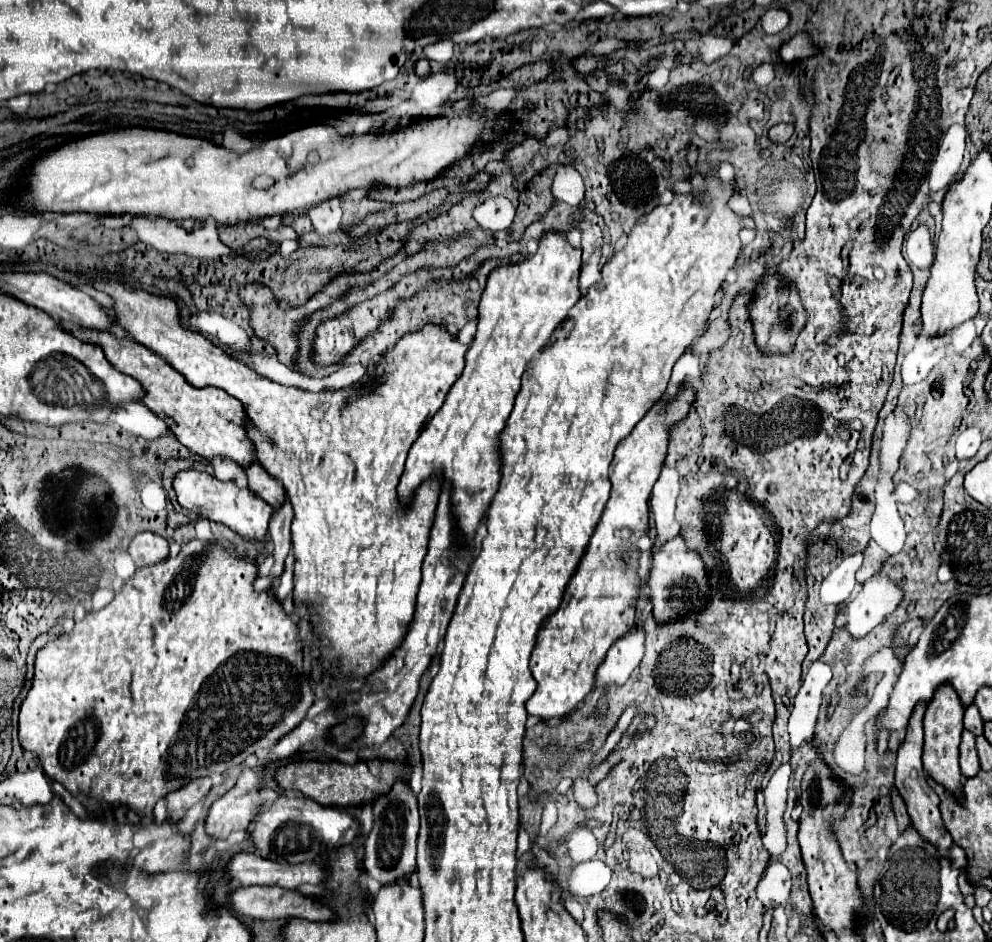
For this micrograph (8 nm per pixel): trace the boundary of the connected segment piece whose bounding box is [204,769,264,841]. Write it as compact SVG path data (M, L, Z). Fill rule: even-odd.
M246 769L238 783L210 807L210 813L204 821L206 835L214 841L226 841L234 831L246 831L254 819L258 807L264 803L258 795L260 789L260 771Z

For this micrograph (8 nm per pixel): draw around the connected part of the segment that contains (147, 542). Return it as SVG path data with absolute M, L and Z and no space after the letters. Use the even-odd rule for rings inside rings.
M144 531L130 541L128 553L132 555L136 567L156 565L168 559L168 541L156 533Z

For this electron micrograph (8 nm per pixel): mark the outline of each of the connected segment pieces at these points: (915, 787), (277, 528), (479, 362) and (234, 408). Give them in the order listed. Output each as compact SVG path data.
M924 701L918 703L918 707L914 707L914 713L908 721L908 727L906 727L906 737L902 741L902 747L898 747L896 751L896 775L894 775L894 783L896 783L896 789L900 791L900 795L904 797L906 801L906 807L908 807L908 815L914 823L914 827L918 829L918 833L922 833L924 839L928 839L930 843L938 845L942 855L950 855L954 867L960 867L964 871L966 867L966 855L962 851L962 847L958 847L952 839L952 835L946 831L946 827L942 825L942 817L940 817L940 797L934 793L934 789L928 785L926 781L926 771L924 771L924 765L922 765L922 747L924 747L924 741L922 741L922 719L924 719L924 711L926 711L926 705Z
M286 501L278 511L274 511L274 519L270 521L270 537L274 545L274 567L272 567L272 579L278 579L284 571L284 559L290 553L290 521L292 521L292 507Z
M546 233L540 239L540 247L536 255L526 257L524 261L512 267L498 267L490 273L488 285L482 293L482 301L478 305L478 329L474 341L466 353L466 367L456 383L450 387L444 405L438 413L428 421L422 429L420 437L412 445L406 461L406 471L398 485L398 499L404 507L408 507L414 499L414 491L432 477L442 477L442 485L450 485L450 501L452 513L456 519L458 533L462 539L472 541L474 533L486 515L494 491L498 489L500 479L500 459L496 453L498 433L502 431L512 405L514 397L520 391L520 377L526 371L530 359L548 343L550 335L556 331L558 325L564 323L568 311L578 303L578 275L580 275L580 249L574 249L564 235L560 233Z
M80 329L72 333L78 339L98 343L104 349L108 361L118 371L138 379L146 389L146 397L142 399L142 403L150 407L158 417L162 417L168 423L168 427L172 427L172 433L176 435L176 439L182 445L186 445L192 453L198 453L204 459L226 457L242 465L244 469L248 469L256 461L254 457L256 445L248 437L248 429L246 429L248 415L238 399L226 395L226 391L218 387L190 385L188 379L182 373L178 373L170 363L166 363L156 353L152 353L148 347L136 341L130 341L128 337L116 337L106 331L90 331L90 329Z

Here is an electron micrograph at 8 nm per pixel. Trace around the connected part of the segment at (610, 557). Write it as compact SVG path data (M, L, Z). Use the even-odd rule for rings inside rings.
M680 387L674 393L666 413L646 413L646 417L616 449L610 463L610 501L588 543L578 571L564 591L560 607L544 619L536 635L536 645L530 657L530 671L538 681L538 689L526 703L530 715L540 719L554 719L574 711L590 691L594 671L604 659L608 647L634 625L634 601L642 583L638 575L638 559L642 551L636 547L636 541L650 531L648 497L660 475L660 465L668 447L668 431L676 421L686 417L692 401L694 391ZM616 529L630 529L630 535L618 537Z

